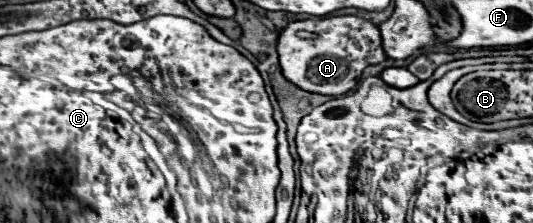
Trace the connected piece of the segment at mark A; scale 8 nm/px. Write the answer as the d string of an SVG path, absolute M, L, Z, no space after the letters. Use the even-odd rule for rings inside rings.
M330 16L292 22L290 26L286 26L286 30L282 30L278 38L278 56L282 74L290 82L294 82L306 92L318 92L328 96L346 94L358 84L366 66L380 64L386 60L380 30L372 22L356 16ZM298 30L308 30L318 36L314 40L302 40L296 36Z

